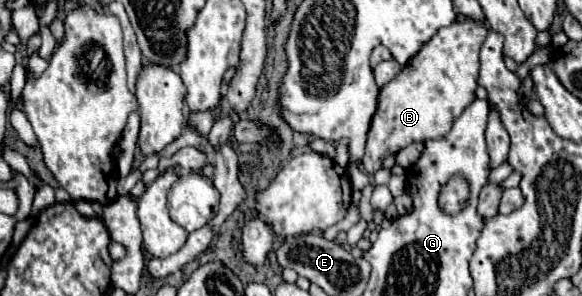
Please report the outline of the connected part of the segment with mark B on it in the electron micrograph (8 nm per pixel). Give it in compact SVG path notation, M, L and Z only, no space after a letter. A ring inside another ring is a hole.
M471 17L439 29L401 73L381 89L379 107L369 129L367 151L361 161L369 175L381 169L385 153L399 153L411 143L439 139L451 131L453 121L475 101L483 37L487 37L485 23Z

